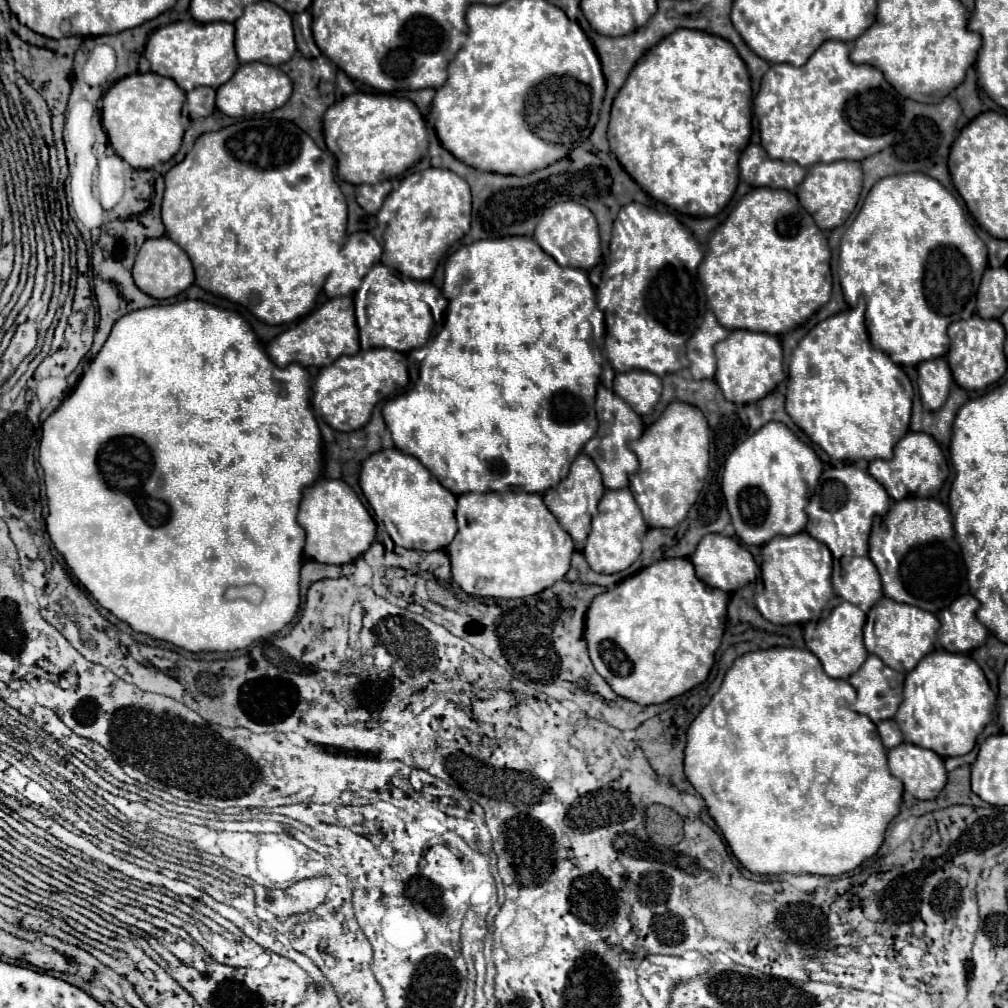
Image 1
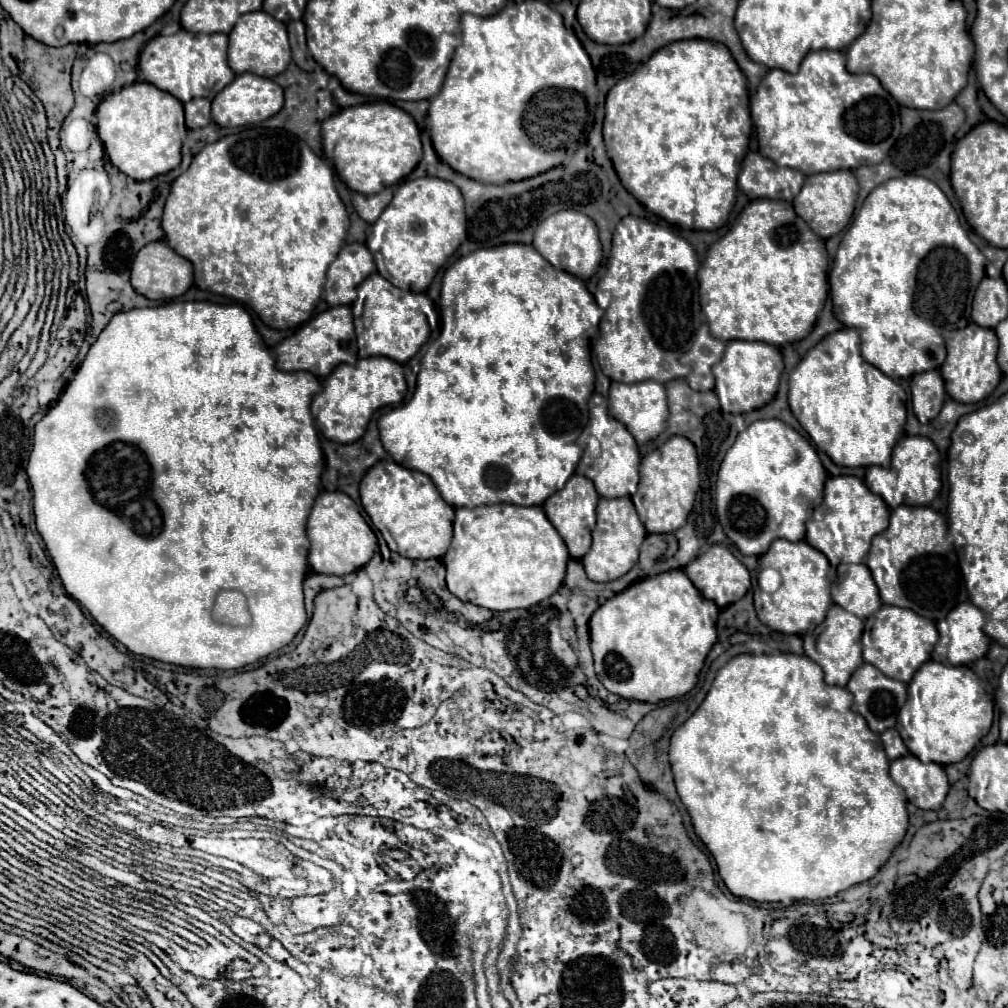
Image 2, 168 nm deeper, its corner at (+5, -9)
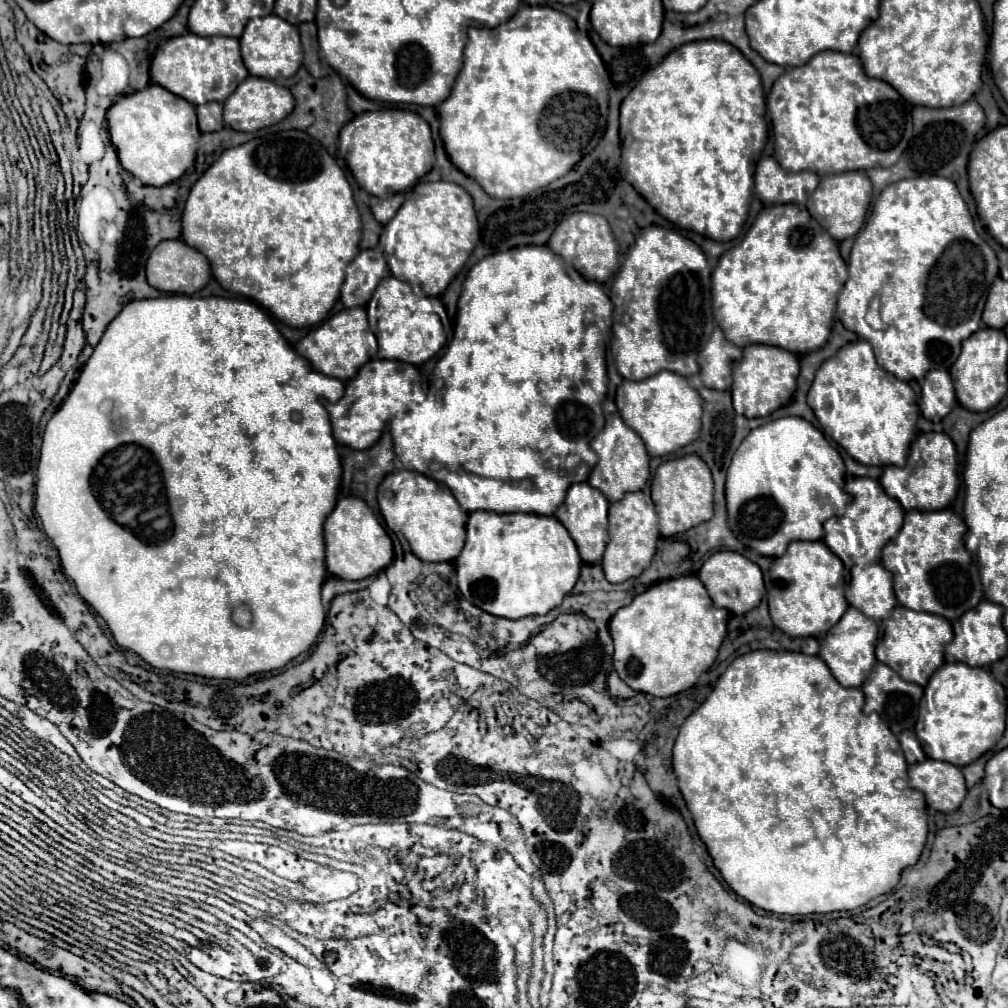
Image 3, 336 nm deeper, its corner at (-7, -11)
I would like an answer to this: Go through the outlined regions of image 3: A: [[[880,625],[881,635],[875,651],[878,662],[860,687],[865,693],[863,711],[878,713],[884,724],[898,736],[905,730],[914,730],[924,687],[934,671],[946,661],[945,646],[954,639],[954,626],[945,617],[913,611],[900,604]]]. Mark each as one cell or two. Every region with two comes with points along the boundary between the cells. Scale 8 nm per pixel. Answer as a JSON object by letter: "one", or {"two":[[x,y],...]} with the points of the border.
{"A":{"two":[[878,662],[888,664],[905,680],[915,682],[923,687]]}}

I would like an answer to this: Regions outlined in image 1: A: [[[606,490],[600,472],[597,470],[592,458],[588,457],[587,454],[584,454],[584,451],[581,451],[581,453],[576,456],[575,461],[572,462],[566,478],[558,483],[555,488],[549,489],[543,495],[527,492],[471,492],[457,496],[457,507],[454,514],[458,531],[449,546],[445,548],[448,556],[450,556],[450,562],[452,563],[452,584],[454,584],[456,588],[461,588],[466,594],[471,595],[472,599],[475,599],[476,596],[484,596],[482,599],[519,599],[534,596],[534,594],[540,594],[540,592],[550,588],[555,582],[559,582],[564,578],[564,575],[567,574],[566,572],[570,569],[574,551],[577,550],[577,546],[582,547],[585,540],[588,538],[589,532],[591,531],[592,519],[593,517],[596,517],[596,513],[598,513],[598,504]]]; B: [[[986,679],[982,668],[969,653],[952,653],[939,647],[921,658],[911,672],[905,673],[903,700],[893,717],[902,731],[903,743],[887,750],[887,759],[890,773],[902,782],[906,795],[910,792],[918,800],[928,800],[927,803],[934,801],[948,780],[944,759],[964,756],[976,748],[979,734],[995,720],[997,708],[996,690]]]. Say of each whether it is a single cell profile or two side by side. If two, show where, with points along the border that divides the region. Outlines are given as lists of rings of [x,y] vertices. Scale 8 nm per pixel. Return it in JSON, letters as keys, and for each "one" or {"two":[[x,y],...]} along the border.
{"A":{"two":[[542,495],[543,503],[558,524],[571,537],[576,546]]},"B":{"two":[[903,741],[931,749],[943,759]]}}

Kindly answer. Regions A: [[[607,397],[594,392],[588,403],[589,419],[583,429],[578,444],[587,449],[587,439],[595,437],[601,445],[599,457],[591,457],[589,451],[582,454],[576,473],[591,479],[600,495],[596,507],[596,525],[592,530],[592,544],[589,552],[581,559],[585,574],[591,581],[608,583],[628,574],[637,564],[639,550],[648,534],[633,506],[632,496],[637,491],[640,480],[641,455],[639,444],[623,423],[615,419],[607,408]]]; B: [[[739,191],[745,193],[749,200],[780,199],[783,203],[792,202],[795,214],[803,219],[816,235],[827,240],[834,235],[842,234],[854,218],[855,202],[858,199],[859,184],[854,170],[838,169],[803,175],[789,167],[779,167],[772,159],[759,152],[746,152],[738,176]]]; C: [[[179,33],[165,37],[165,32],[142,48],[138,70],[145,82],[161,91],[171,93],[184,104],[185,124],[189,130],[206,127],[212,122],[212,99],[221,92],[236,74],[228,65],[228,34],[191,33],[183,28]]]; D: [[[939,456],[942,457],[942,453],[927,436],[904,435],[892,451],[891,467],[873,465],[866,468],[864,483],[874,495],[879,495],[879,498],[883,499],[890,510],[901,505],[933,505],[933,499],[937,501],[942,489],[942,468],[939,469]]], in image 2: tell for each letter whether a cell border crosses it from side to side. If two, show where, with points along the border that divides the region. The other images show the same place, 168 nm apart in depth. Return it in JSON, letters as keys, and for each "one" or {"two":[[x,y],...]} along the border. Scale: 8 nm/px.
{"A":{"two":[[631,496],[615,497],[600,498]]},"B":{"two":[[806,176],[799,189],[792,201]]},"C":{"two":[[211,100],[196,97],[183,103]]},"D":"one"}

